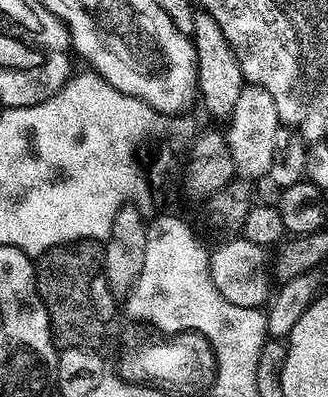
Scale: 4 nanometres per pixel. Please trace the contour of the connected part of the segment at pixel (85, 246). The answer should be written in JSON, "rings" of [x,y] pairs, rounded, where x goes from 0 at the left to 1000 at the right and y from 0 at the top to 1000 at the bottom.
{"rings":[[[210,607],[198,617],[155,622],[110,650],[113,741],[125,746],[125,761],[149,796],[149,829],[162,839],[162,864],[177,882],[253,877],[296,884],[308,879],[308,856],[320,849],[323,821],[302,804],[277,763],[277,713],[311,685],[317,652],[320,630],[311,610],[302,607]]]}

